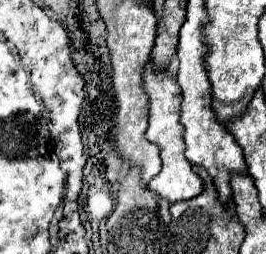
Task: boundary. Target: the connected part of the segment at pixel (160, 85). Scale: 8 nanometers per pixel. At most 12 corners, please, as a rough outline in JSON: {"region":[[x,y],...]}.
{"region":[[149,63],[145,137],[159,147],[161,173],[151,193],[167,203],[203,193],[185,159],[179,123],[181,89],[169,71]]}

